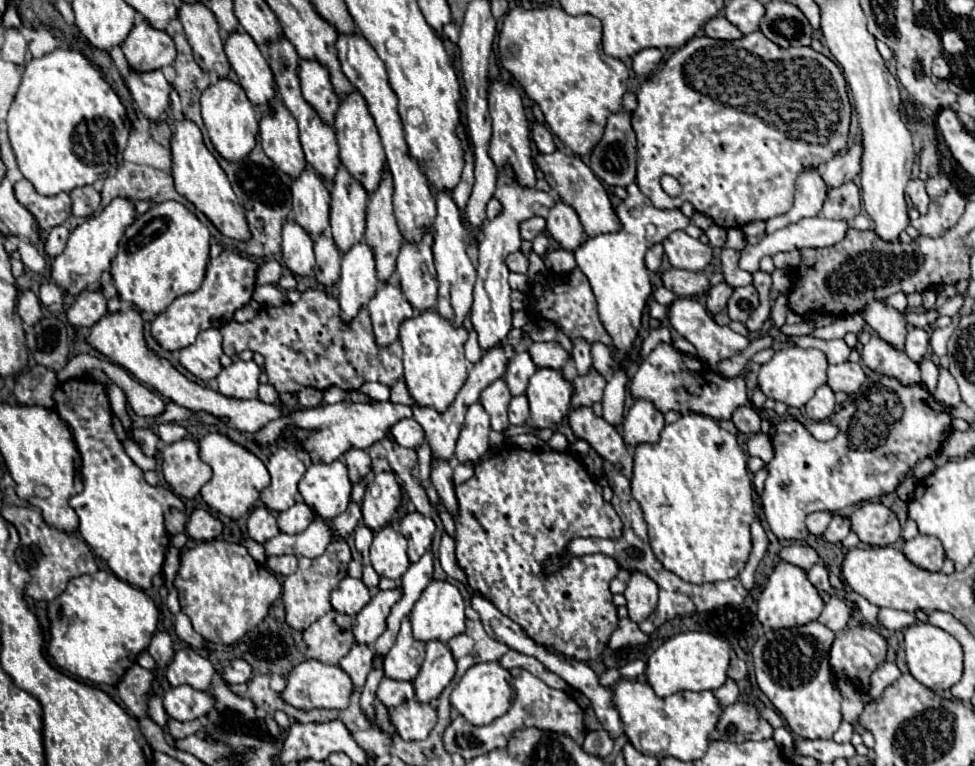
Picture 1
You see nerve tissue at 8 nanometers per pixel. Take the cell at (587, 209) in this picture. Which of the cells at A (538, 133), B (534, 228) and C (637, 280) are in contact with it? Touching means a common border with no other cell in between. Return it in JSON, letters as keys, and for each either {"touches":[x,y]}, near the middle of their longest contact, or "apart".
{"A":{"touches":[548,153]},"B":"apart","C":{"touches":[609,232]}}

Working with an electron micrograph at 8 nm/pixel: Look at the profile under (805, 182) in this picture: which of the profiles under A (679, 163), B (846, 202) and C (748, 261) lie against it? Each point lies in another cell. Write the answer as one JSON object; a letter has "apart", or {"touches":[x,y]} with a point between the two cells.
{"A":{"touches":[794,192]},"B":{"touches":[824,201]},"C":{"touches":[791,224]}}

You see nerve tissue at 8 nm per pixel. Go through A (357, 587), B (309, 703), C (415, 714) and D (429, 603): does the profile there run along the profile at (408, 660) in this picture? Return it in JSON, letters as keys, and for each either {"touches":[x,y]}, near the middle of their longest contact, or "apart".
{"A":"apart","B":"apart","C":"apart","D":{"touches":[412,632]}}

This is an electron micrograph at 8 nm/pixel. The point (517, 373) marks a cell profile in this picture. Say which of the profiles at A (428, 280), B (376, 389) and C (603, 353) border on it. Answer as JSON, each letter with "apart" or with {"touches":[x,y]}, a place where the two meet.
{"A":"apart","B":"apart","C":"apart"}

